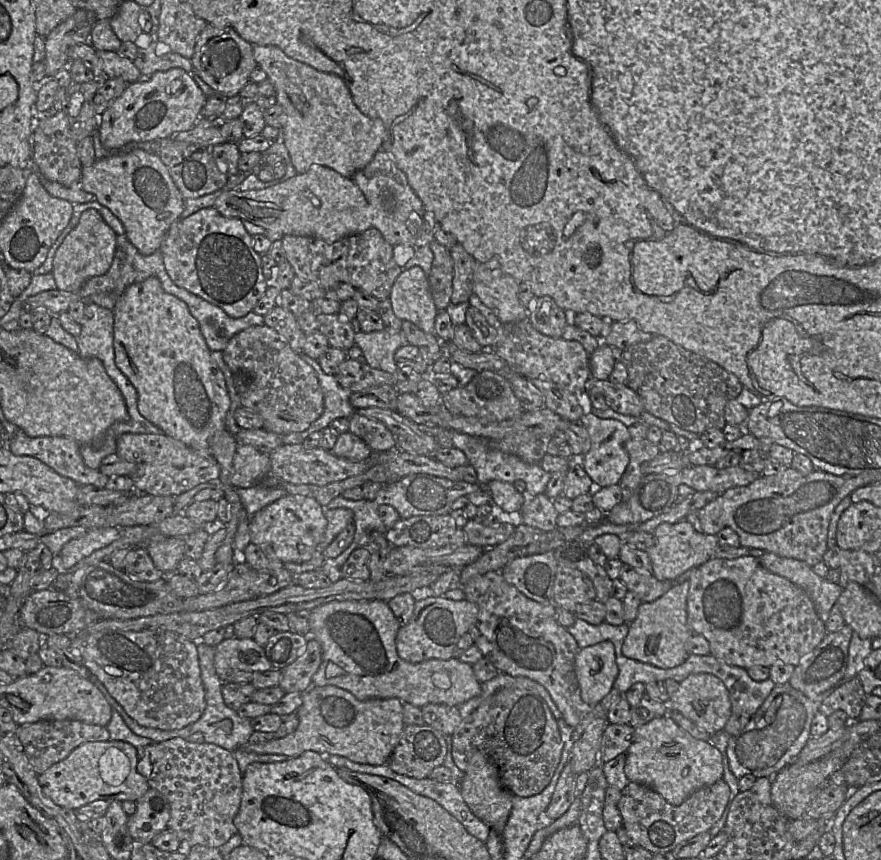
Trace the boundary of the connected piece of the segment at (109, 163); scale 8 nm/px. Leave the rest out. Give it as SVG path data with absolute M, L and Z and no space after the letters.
M140 149L123 155L96 159L91 166L82 167L80 186L84 191L93 194L95 200L107 207L121 221L128 240L140 254L145 256L160 250L170 226L180 219L184 210L185 199L181 196L159 156Z

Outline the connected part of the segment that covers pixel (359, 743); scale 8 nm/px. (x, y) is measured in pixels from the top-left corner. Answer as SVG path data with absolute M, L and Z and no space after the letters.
M314 686L302 692L302 704L296 711L299 724L284 738L266 743L248 743L244 748L256 754L282 754L297 757L306 751L336 755L358 764L387 764L398 745L404 727L403 703L398 698L358 700L336 686Z

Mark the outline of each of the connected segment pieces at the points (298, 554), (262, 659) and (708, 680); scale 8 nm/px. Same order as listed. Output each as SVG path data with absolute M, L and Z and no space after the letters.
M286 496L262 508L249 518L251 543L259 546L267 555L283 563L309 561L317 550L327 527L325 508L314 498Z
M235 636L214 647L214 667L222 683L226 683L234 671L265 672L272 669L264 648L253 638Z
M709 673L691 674L679 683L676 692L667 704L673 711L681 713L701 730L713 735L724 730L732 715L729 692L721 679Z

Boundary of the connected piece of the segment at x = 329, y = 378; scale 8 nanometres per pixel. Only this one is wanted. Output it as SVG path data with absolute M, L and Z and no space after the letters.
M307 354L300 355L301 358L313 367L317 373L320 386L324 395L324 410L322 415L314 421L308 429L302 432L282 435L282 444L302 444L312 433L322 431L331 426L332 421L337 418L347 417L356 413L356 409L350 404L351 390L342 387L335 375L326 374L318 361Z

